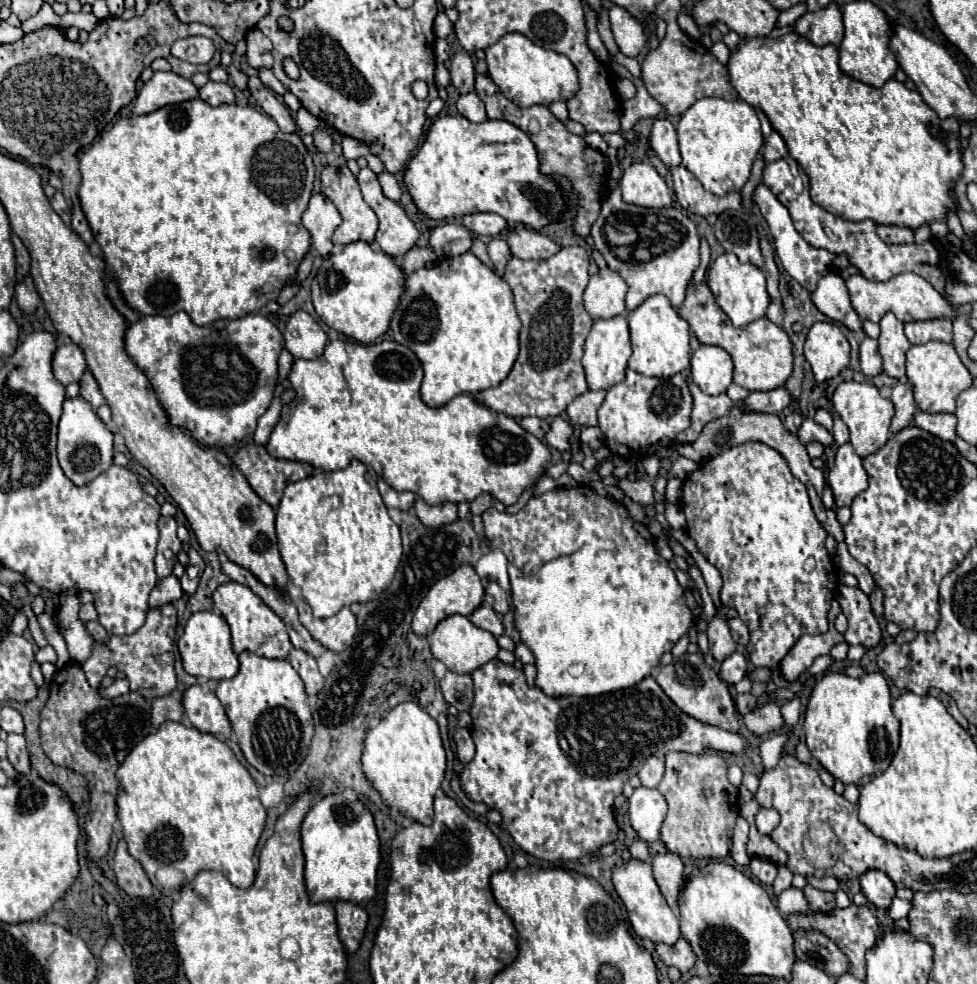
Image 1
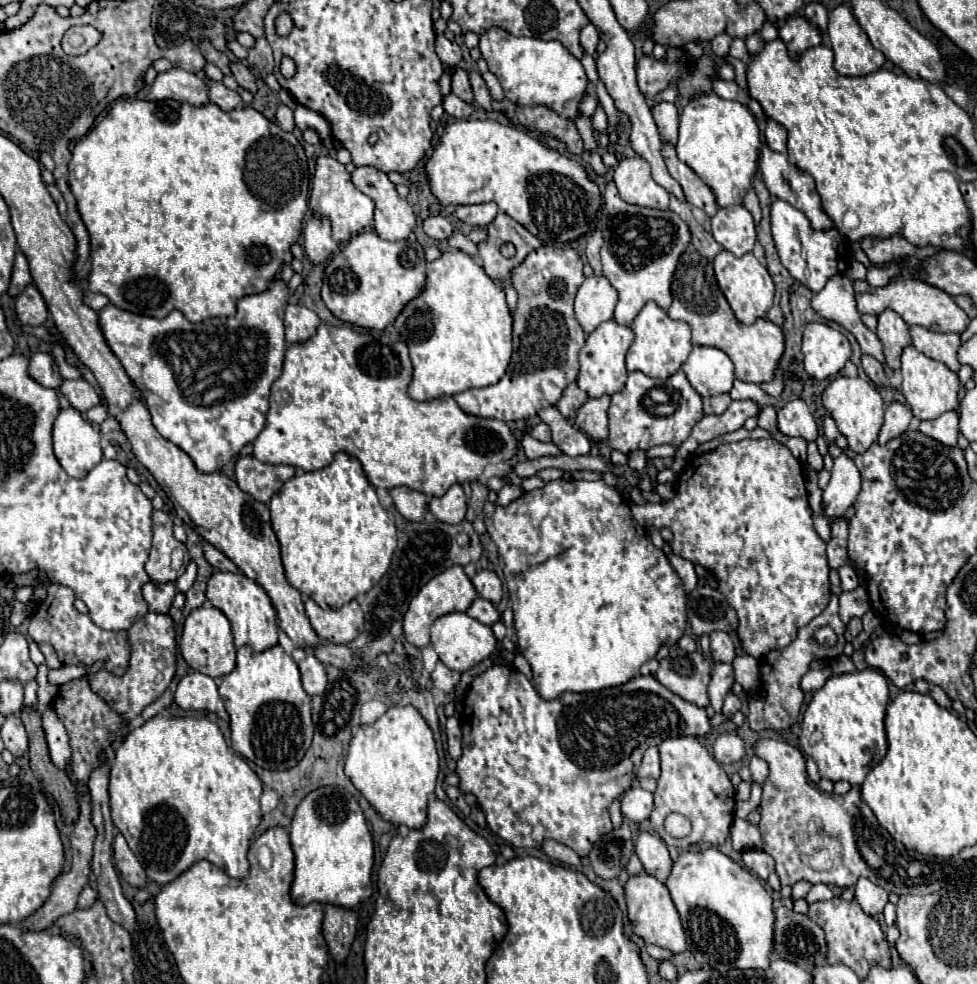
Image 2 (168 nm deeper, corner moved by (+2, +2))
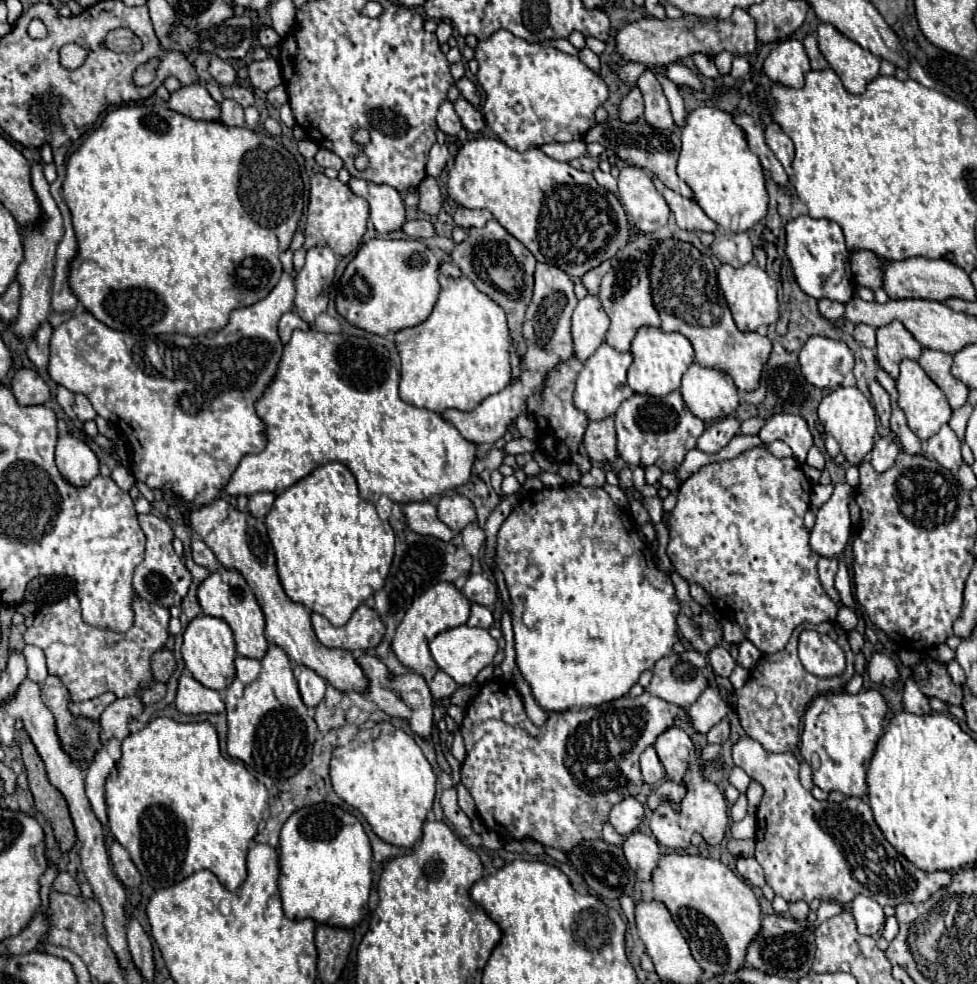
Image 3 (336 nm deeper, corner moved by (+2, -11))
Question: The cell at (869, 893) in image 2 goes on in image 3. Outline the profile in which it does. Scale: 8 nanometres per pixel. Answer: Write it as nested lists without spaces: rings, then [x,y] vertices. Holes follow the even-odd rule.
[[[856,895],[852,901],[852,913],[858,925],[858,931],[862,935],[876,935],[884,927],[884,911],[882,907],[866,897],[866,895]]]

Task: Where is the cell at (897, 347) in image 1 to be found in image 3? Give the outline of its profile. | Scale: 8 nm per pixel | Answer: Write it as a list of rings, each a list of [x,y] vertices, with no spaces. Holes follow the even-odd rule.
[[[892,321],[876,329],[876,361],[894,379],[898,379],[898,365],[902,359],[918,359],[922,345],[906,331],[900,321]]]

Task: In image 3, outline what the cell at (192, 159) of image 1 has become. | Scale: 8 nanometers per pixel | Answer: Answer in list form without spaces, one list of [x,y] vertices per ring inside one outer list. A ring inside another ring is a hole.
[[[162,103],[118,107],[104,117],[102,125],[86,137],[80,149],[76,149],[66,163],[62,197],[68,207],[72,205],[72,225],[78,239],[78,255],[70,265],[70,287],[80,303],[98,321],[118,331],[140,335],[182,333],[188,337],[198,337],[206,331],[220,331],[222,327],[226,327],[230,311],[248,307],[264,299],[278,283],[282,275],[280,253],[290,247],[290,241],[302,217],[302,193],[304,183],[296,159],[282,143],[274,141],[268,135],[256,133],[248,127],[226,127],[220,121],[196,121],[168,109]]]

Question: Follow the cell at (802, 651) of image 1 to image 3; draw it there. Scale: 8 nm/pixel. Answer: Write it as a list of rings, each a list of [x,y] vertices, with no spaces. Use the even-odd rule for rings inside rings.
[[[826,621],[826,623],[820,623],[820,625],[804,623],[804,625],[800,625],[792,633],[788,645],[782,651],[772,653],[772,655],[764,655],[758,661],[758,665],[752,669],[748,683],[742,689],[736,691],[736,695],[738,695],[736,713],[738,713],[740,725],[746,731],[746,735],[752,737],[754,741],[758,741],[766,751],[790,753],[790,751],[794,751],[798,747],[798,741],[800,741],[800,721],[802,721],[802,715],[804,715],[808,703],[814,699],[814,695],[828,693],[828,691],[842,691],[844,683],[852,675],[854,675],[854,653],[850,651],[850,645],[848,645],[848,639],[846,639],[846,631],[838,623],[834,623],[834,621]],[[804,629],[826,633],[826,635],[832,637],[832,641],[836,641],[840,645],[840,649],[846,653],[846,671],[842,675],[838,675],[834,679],[818,679],[816,675],[810,675],[804,669],[804,665],[800,663],[800,657],[798,657],[798,635]],[[762,689],[770,689],[774,693],[774,703],[768,705],[768,707],[758,703],[758,693]]]

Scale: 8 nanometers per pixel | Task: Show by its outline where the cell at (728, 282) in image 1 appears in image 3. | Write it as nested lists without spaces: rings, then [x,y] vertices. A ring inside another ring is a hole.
[[[752,263],[734,269],[730,265],[722,265],[718,269],[718,285],[728,301],[736,327],[740,331],[756,331],[760,325],[770,325],[778,321],[778,299],[776,299],[776,283],[768,277],[768,273]]]

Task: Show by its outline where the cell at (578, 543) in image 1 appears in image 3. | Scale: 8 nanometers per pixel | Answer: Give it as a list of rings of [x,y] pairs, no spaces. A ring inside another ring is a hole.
[[[580,483],[566,485],[560,489],[540,489],[536,493],[530,493],[528,497],[522,497],[518,507],[510,513],[510,517],[502,523],[498,537],[496,537],[496,563],[500,571],[504,573],[506,587],[512,601],[512,627],[514,627],[514,641],[516,641],[516,665],[522,673],[522,677],[528,681],[532,695],[536,703],[544,711],[566,711],[566,709],[586,709],[586,707],[598,707],[602,703],[614,701],[624,697],[632,685],[638,683],[640,675],[646,669],[652,669],[654,663],[666,655],[674,653],[674,645],[678,639],[678,625],[676,617],[680,611],[680,603],[674,595],[674,585],[670,583],[670,577],[662,573],[656,563],[652,551],[646,547],[642,537],[638,535],[636,525],[630,521],[626,513],[620,511],[608,497],[608,493],[602,487],[582,487]]]

